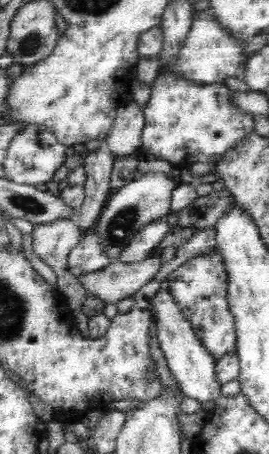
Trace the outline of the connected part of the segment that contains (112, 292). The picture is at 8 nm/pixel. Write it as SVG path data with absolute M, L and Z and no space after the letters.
M157 250L144 260L132 260L130 263L117 259L106 268L86 274L79 280L88 293L96 295L105 305L116 305L154 279L163 265L161 253Z

